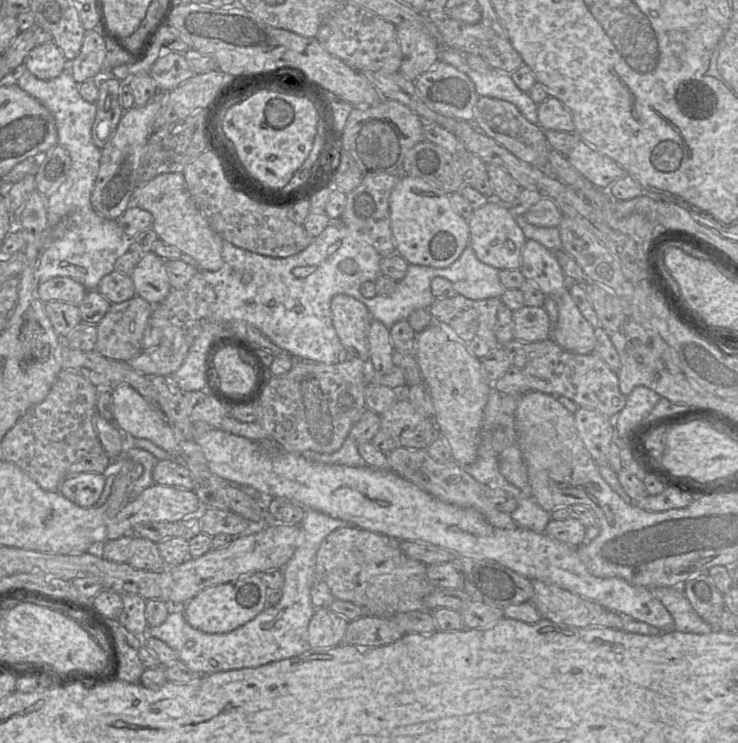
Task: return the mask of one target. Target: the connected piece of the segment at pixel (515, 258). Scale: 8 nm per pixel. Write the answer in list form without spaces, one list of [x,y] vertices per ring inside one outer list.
[[[490,199],[484,206],[475,209],[467,222],[469,226],[469,246],[481,262],[498,270],[520,268],[521,251],[527,238],[507,205],[495,199]]]

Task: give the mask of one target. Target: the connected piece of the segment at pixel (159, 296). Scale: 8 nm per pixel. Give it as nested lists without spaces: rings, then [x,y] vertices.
[[[153,252],[143,254],[130,277],[136,295],[153,305],[161,303],[172,290],[165,261]]]

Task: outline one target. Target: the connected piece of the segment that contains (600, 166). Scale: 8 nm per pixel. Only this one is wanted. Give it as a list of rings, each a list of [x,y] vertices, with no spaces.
[[[580,141],[567,155],[570,164],[594,186],[607,189],[628,173],[609,157]]]

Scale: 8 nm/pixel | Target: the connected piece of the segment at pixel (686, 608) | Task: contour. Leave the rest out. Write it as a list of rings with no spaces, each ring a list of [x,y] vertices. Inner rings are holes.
[[[680,587],[650,589],[673,618],[673,629],[679,632],[708,634],[712,627],[692,608]]]

